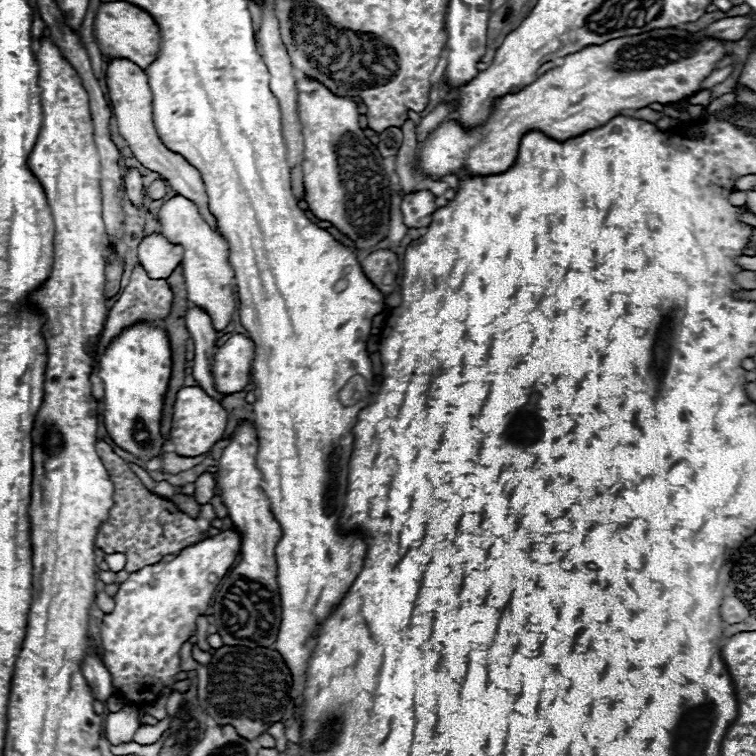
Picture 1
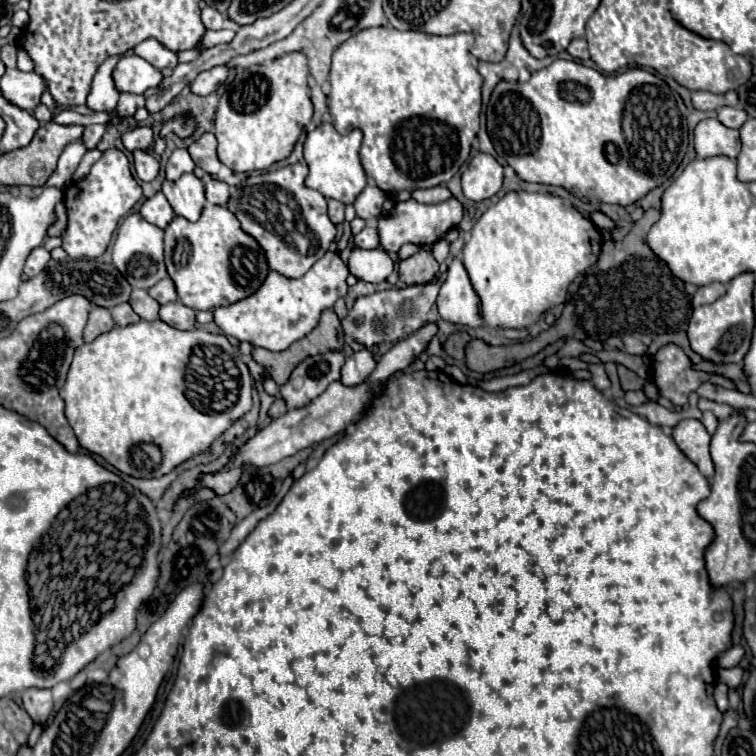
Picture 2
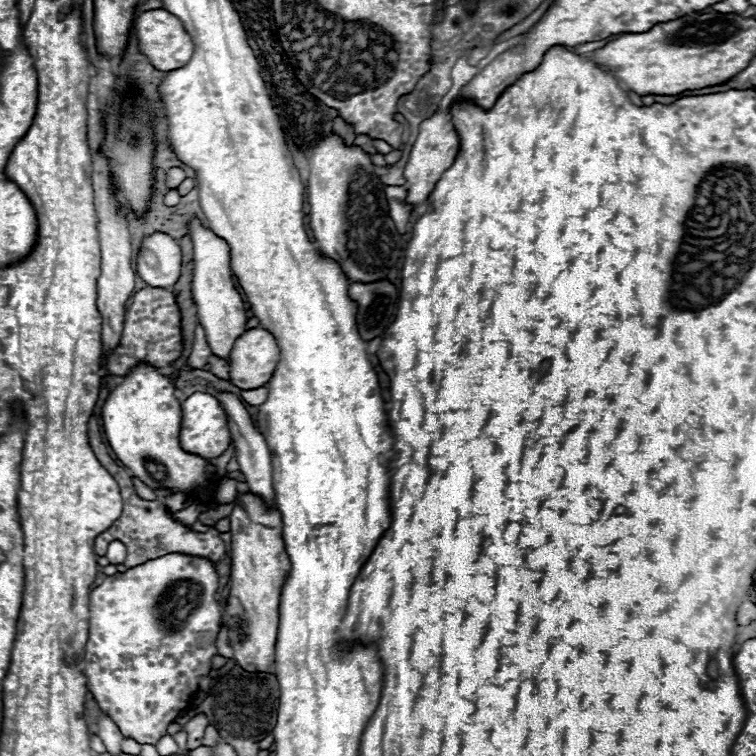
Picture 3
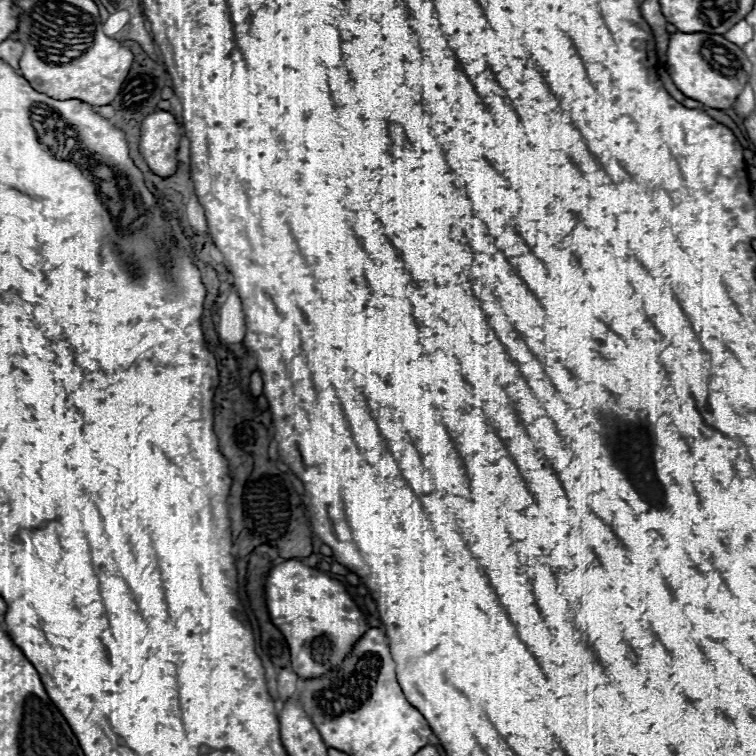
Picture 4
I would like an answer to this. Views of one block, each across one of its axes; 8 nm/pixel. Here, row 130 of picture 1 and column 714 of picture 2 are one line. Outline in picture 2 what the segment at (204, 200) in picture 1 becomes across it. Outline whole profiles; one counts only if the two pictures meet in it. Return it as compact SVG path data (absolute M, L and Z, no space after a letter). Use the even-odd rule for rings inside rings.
M716 118L702 120L694 130L694 148L698 158L728 156L734 160L740 152L740 134L720 124Z

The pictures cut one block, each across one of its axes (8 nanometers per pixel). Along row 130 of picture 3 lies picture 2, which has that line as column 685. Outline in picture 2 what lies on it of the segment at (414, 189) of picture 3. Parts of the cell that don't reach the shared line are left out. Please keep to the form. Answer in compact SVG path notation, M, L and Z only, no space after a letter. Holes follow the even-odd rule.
M680 420L678 426L672 430L672 438L682 450L682 454L696 464L696 468L706 476L712 478L714 464L710 458L710 434L706 432L700 420Z

